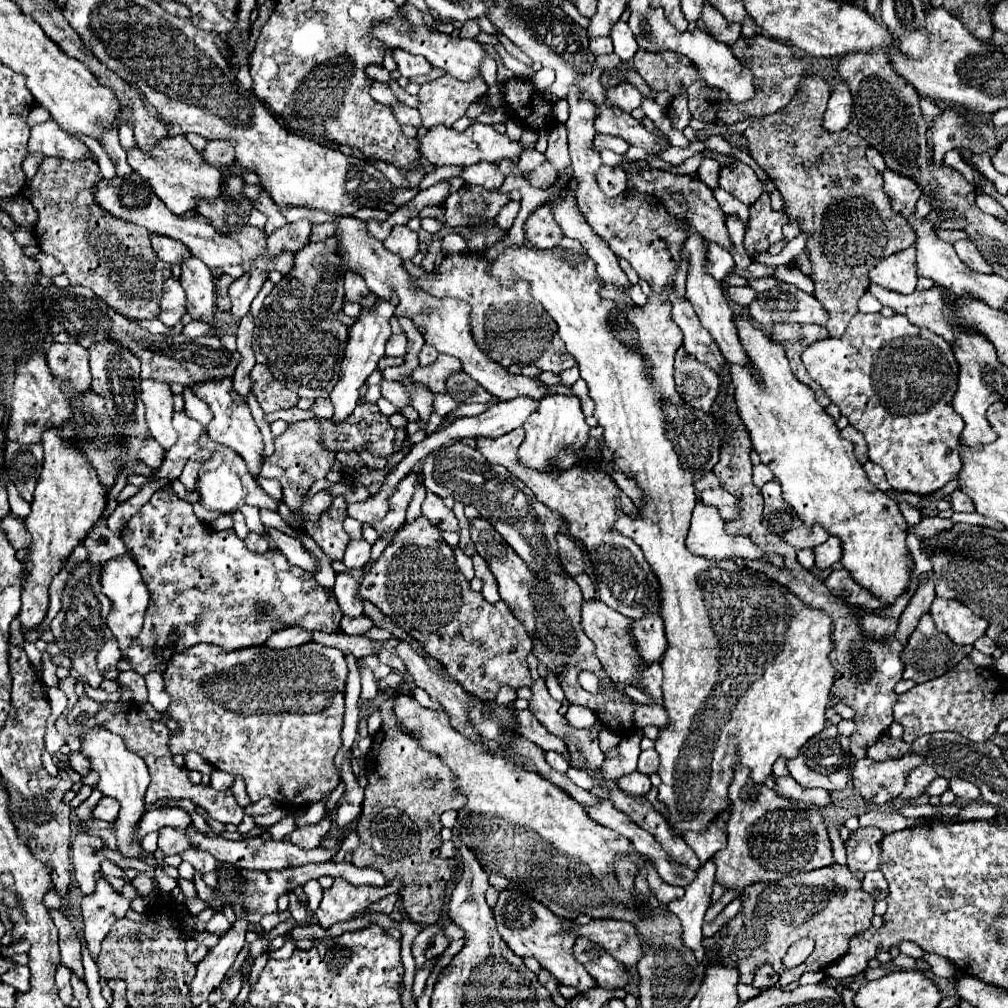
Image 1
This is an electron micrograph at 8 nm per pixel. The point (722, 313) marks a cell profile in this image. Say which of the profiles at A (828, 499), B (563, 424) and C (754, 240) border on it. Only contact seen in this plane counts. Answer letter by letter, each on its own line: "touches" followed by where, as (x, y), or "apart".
A: touches (741, 345)
B: apart
C: apart

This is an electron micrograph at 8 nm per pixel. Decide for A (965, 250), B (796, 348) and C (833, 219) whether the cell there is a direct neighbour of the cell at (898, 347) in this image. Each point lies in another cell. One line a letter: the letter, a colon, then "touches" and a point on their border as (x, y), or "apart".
A: apart
B: touches (807, 370)
C: touches (845, 328)

